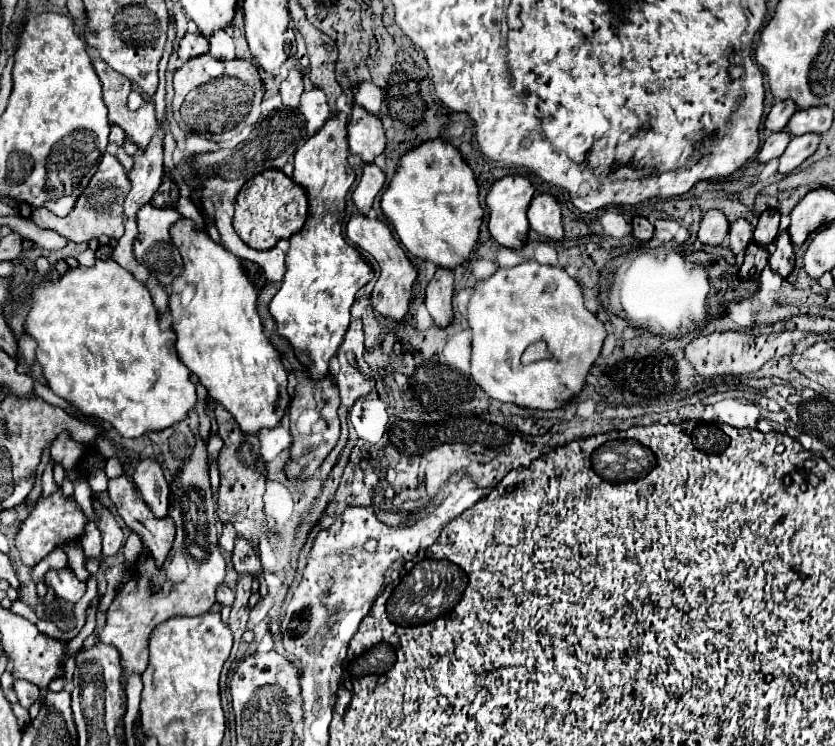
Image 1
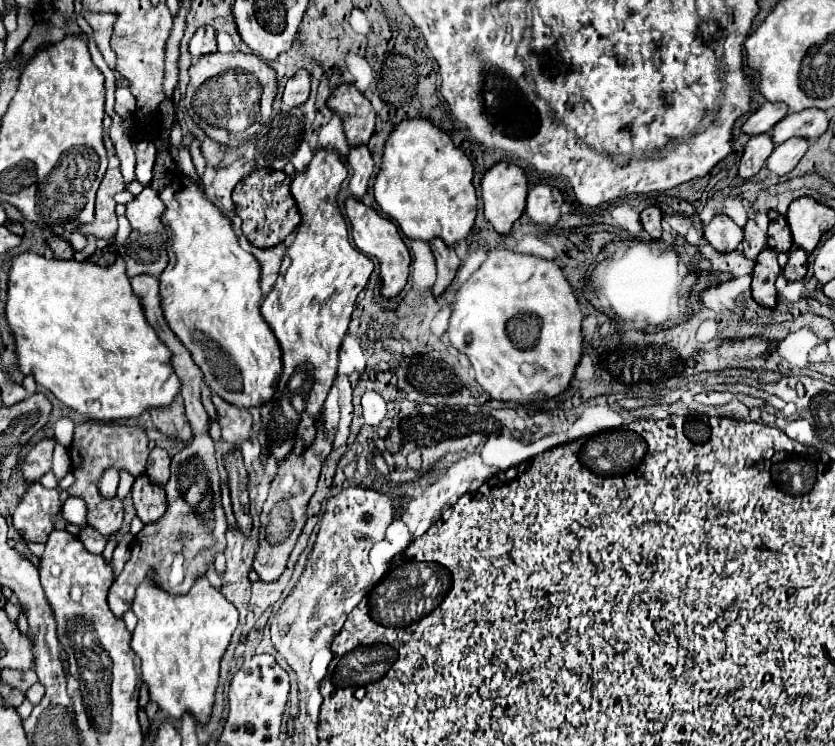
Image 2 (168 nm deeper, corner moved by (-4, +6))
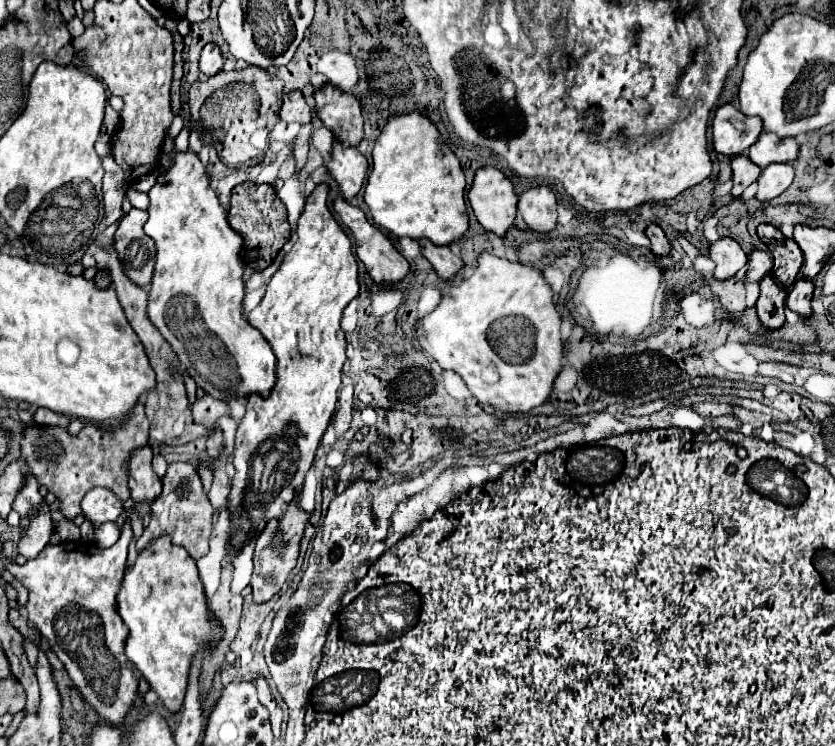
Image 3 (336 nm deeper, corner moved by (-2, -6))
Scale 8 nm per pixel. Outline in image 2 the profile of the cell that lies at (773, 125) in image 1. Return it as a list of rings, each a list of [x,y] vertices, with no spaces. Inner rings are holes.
[[[764,102],[758,106],[758,110],[754,114],[750,114],[744,124],[742,124],[742,132],[748,136],[756,136],[756,134],[766,134],[776,122],[780,122],[784,118],[784,114],[788,112],[788,108],[784,108],[784,104],[772,104],[772,102]]]

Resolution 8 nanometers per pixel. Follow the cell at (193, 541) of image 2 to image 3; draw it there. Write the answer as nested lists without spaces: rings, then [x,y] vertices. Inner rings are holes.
[[[176,462],[168,464],[168,470],[162,478],[162,494],[150,506],[150,524],[144,534],[136,540],[138,552],[142,552],[150,542],[162,536],[170,536],[172,544],[184,546],[194,560],[206,556],[208,540],[214,522],[214,508],[202,488],[202,480],[198,470],[190,462]]]

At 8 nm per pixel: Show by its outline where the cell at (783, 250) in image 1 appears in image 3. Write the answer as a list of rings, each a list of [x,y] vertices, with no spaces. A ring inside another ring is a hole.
[[[800,276],[792,290],[786,296],[786,306],[790,310],[794,310],[800,316],[810,316],[812,308],[810,308],[810,300],[812,300],[812,292],[814,292],[814,284],[812,280],[806,280],[804,276]]]

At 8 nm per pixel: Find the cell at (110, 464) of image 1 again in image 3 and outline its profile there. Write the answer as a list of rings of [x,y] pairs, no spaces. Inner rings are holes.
[[[126,514],[126,522],[122,526],[122,534],[118,542],[110,548],[98,548],[94,542],[58,542],[58,544],[48,544],[34,560],[28,560],[26,564],[18,566],[16,562],[8,562],[4,568],[10,572],[18,582],[24,584],[28,590],[28,620],[34,622],[34,626],[40,630],[40,634],[48,640],[50,650],[62,660],[66,666],[74,686],[82,694],[84,702],[96,710],[102,722],[112,722],[116,726],[122,726],[128,712],[134,706],[136,694],[141,674],[134,664],[124,654],[126,646],[126,624],[122,618],[116,614],[114,604],[116,604],[116,594],[122,584],[124,568],[126,568],[126,554],[128,546],[132,540],[132,528],[130,528],[130,514]]]

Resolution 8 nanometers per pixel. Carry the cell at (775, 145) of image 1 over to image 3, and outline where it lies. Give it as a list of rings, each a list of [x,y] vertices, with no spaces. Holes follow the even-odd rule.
[[[738,154],[732,158],[732,170],[734,170],[734,186],[732,196],[740,196],[752,182],[758,180],[762,168],[756,166],[752,160],[748,160],[746,154]]]

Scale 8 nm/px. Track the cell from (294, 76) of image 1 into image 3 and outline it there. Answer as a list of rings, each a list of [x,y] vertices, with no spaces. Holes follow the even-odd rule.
[[[300,90],[288,92],[284,96],[284,104],[280,108],[280,118],[284,122],[298,122],[298,124],[310,122],[310,108],[304,102],[304,94]]]

